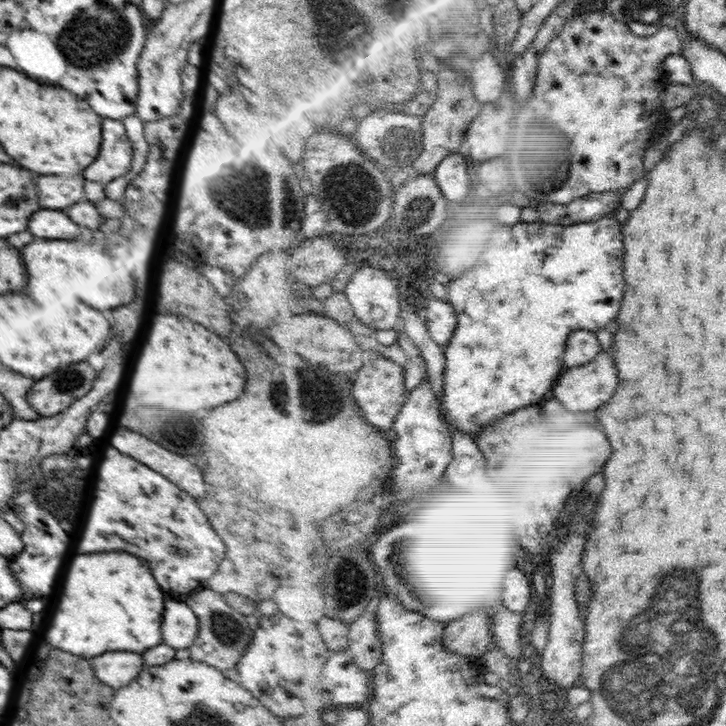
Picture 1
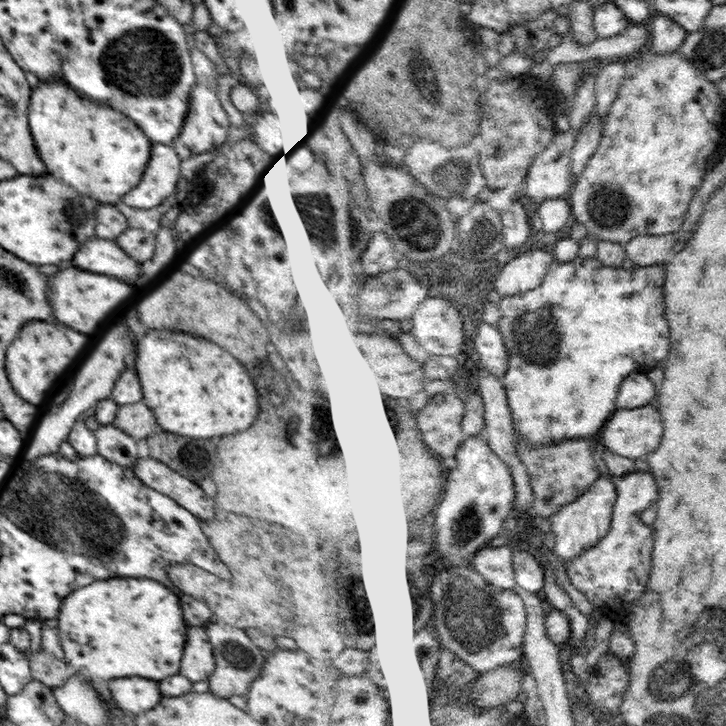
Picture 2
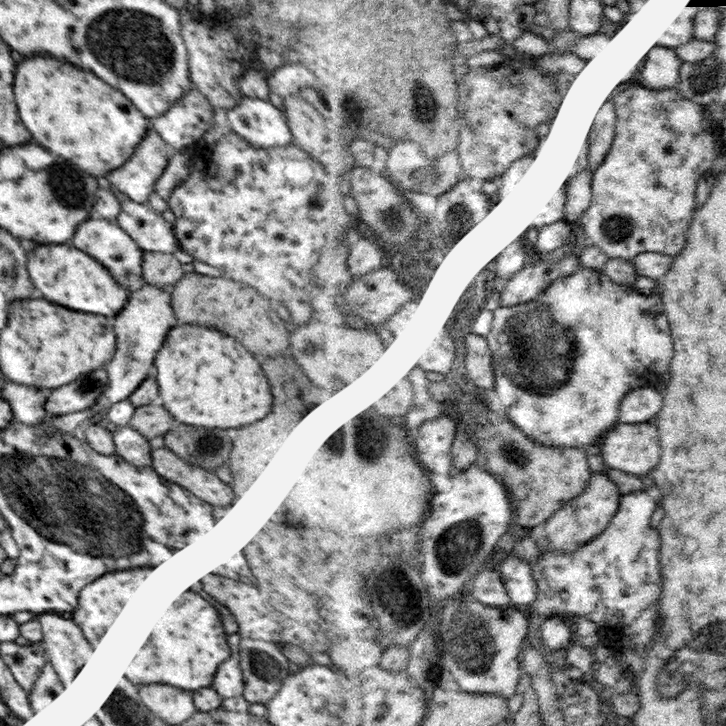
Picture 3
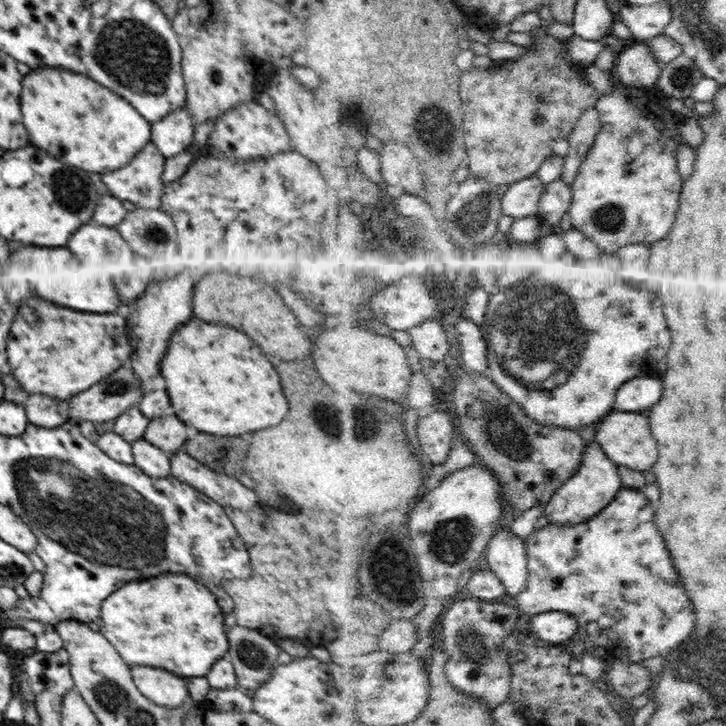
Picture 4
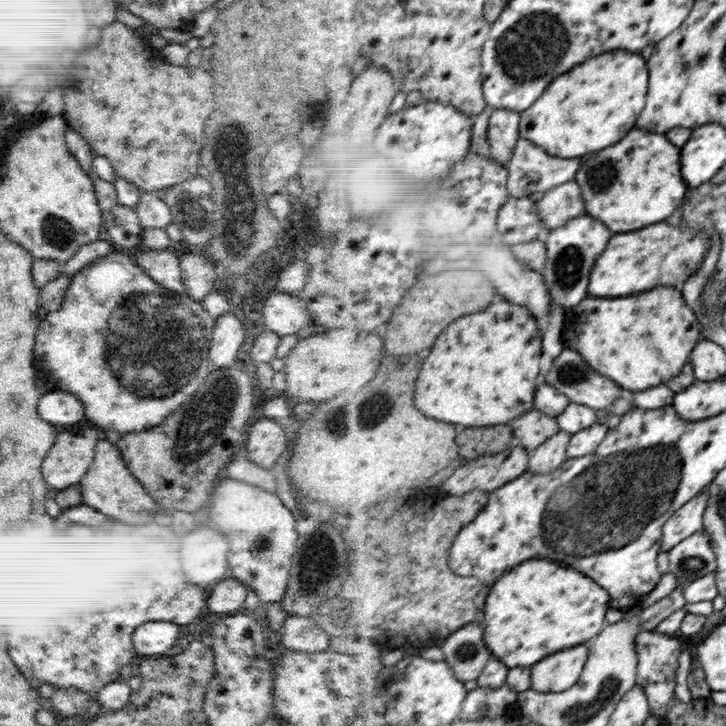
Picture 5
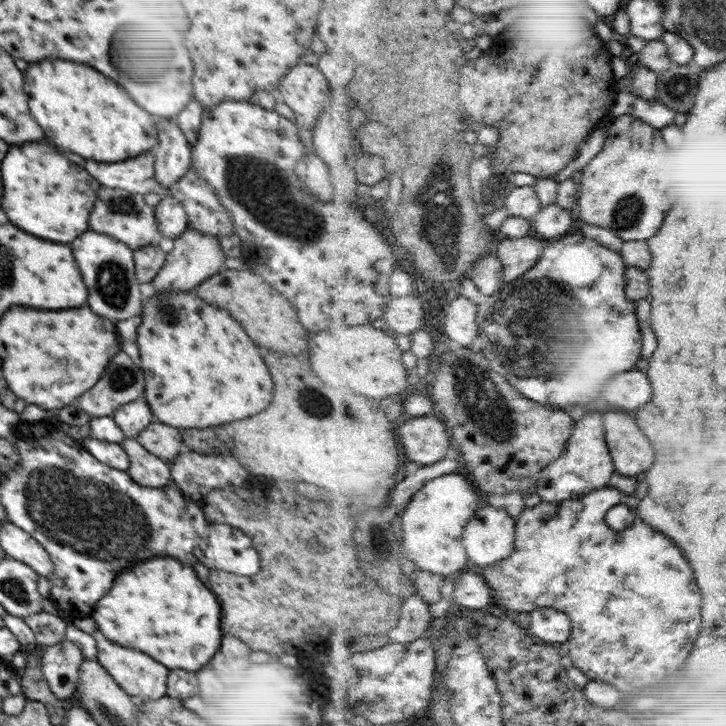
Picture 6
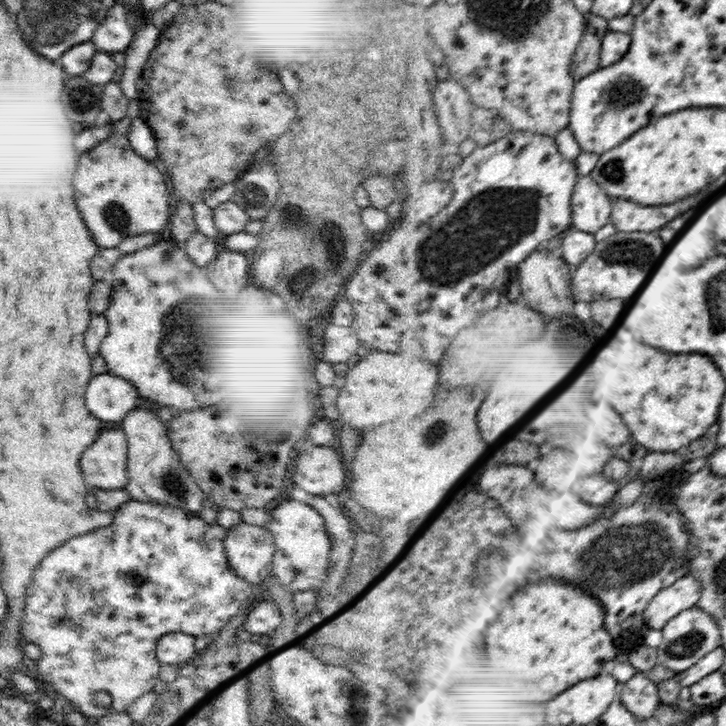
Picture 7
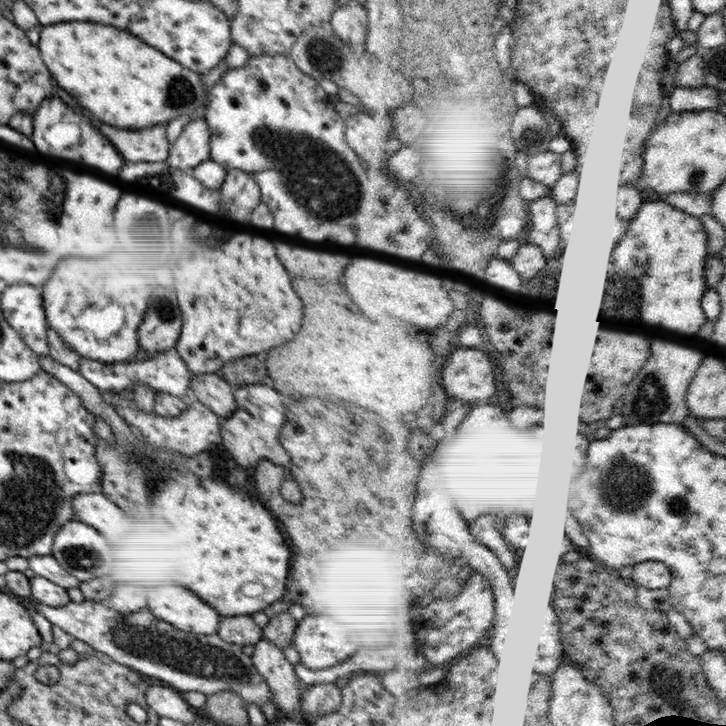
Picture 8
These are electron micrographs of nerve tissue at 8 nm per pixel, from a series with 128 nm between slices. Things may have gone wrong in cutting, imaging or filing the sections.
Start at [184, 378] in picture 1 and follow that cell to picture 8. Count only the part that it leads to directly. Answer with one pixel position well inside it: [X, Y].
[232, 296]

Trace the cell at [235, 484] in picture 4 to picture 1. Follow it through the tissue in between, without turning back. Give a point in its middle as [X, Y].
[177, 469]

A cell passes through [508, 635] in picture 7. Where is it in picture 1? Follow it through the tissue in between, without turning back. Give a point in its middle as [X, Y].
[92, 604]

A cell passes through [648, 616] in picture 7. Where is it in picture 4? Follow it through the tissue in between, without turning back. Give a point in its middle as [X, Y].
[10, 529]

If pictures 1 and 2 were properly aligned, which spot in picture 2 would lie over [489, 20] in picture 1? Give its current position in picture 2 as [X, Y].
[555, 53]

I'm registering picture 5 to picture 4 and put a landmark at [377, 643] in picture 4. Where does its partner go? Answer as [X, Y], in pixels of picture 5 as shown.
[334, 646]

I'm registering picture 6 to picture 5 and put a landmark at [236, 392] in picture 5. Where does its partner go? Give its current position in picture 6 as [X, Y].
[453, 385]

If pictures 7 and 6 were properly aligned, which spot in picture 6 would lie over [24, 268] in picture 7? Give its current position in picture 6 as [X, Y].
[717, 265]

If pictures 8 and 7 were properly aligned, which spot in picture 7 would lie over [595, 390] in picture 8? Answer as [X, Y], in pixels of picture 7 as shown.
[227, 472]

